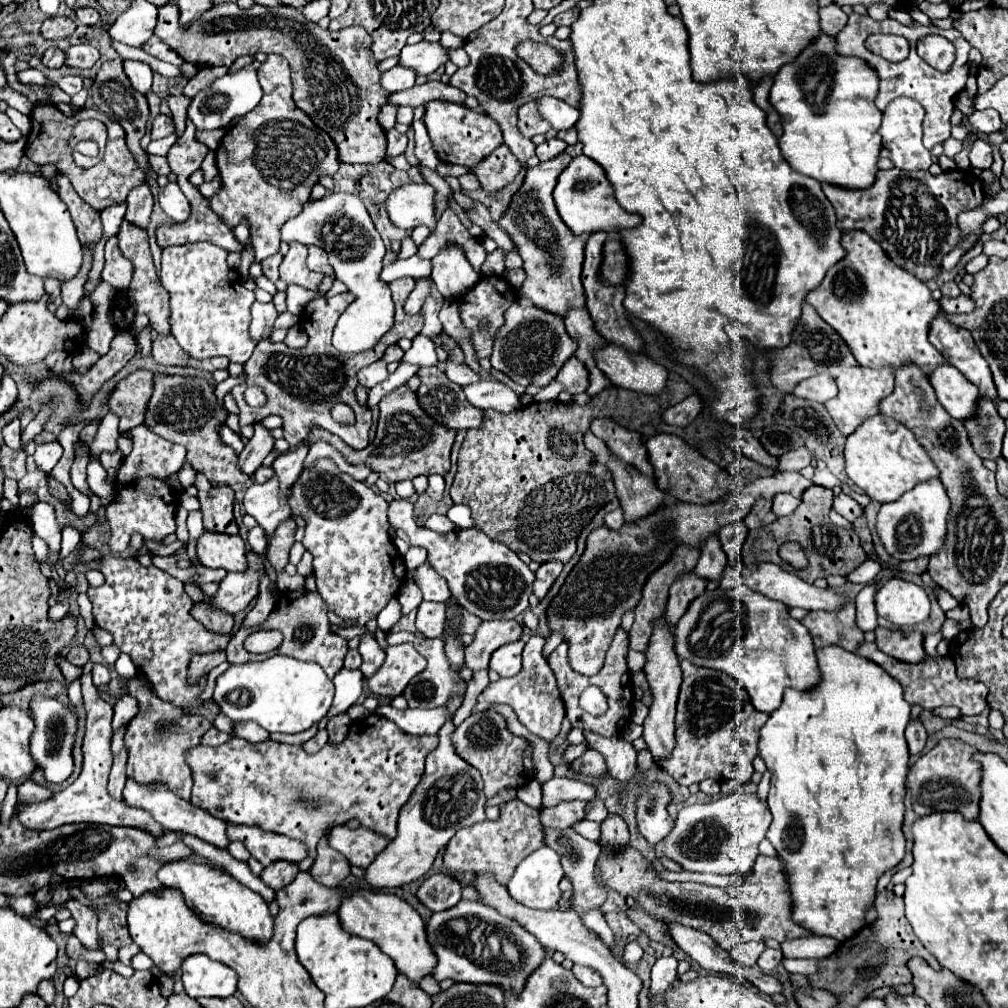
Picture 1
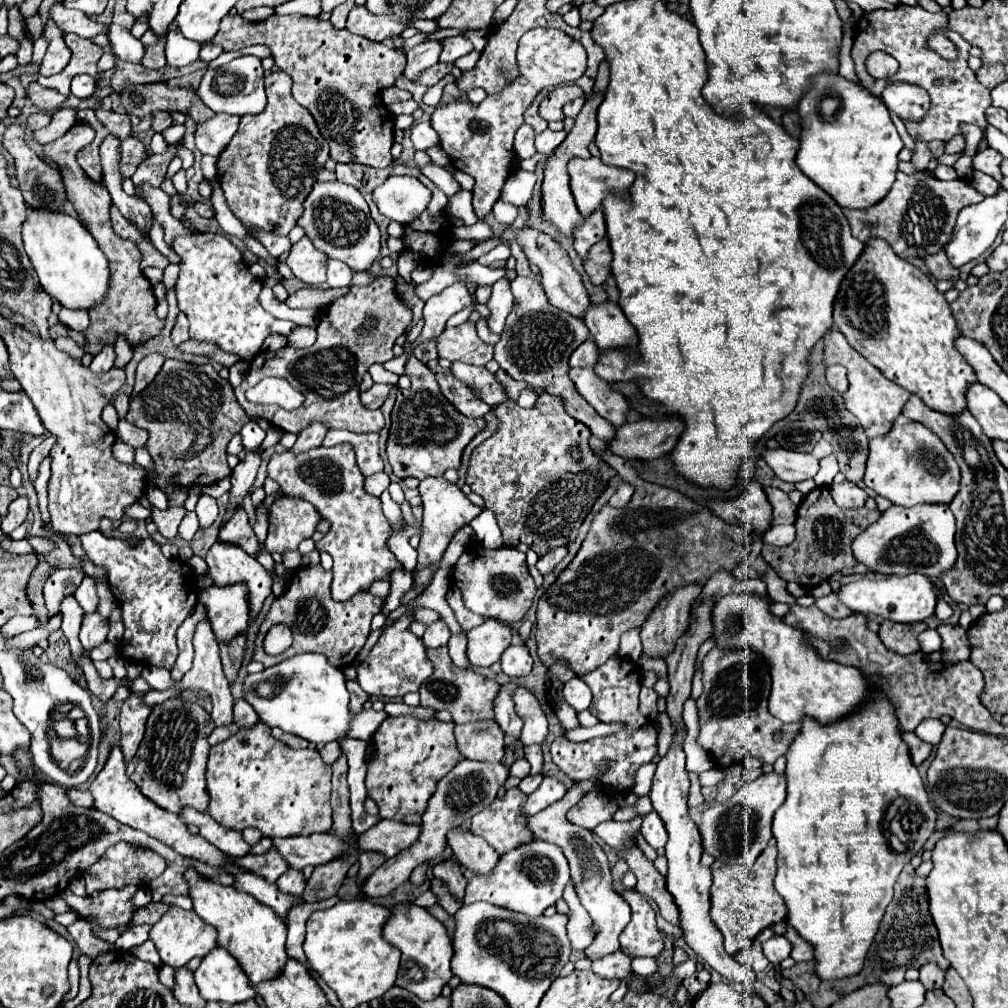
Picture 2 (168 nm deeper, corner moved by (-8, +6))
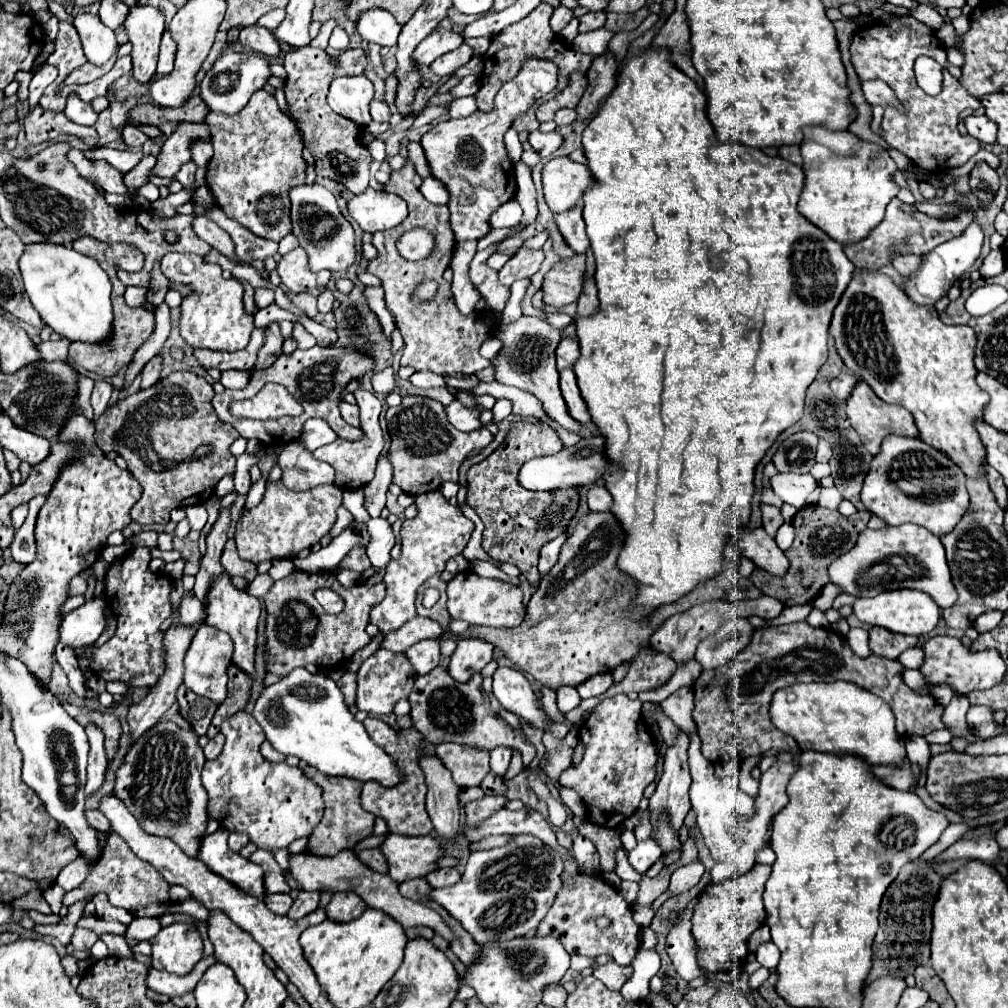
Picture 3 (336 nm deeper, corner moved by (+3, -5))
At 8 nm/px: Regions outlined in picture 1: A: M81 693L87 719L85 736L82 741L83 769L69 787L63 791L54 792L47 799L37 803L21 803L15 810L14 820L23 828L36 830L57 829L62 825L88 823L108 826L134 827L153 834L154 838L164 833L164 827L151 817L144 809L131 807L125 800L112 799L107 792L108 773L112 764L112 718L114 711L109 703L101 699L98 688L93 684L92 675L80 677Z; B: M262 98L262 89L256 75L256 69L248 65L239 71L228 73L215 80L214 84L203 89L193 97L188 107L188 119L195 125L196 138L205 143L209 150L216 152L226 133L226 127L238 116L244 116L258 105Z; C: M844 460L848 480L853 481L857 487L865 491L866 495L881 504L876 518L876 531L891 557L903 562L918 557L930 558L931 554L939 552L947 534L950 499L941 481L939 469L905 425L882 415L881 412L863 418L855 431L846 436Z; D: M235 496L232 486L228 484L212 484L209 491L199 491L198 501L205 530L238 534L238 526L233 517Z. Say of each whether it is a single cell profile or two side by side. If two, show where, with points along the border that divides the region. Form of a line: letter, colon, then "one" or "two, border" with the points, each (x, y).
A: one
B: two, border (225, 128), (211, 129), (197, 131)
C: two, border (939, 476), (921, 480), (894, 500), (881, 504)
D: one

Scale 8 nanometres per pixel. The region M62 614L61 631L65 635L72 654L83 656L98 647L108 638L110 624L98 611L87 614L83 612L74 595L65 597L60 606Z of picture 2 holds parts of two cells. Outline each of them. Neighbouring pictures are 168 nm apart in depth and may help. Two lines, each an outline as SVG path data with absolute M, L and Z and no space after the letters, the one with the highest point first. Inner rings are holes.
M74 595L65 597L60 606L60 613L62 614L61 631L65 635L70 646L72 654L83 656L87 652L83 649L78 639L80 620L83 619L83 608L80 607Z
M98 611L95 613L84 613L83 619L80 620L78 639L86 652L98 647L108 638L110 624L108 619L101 617Z

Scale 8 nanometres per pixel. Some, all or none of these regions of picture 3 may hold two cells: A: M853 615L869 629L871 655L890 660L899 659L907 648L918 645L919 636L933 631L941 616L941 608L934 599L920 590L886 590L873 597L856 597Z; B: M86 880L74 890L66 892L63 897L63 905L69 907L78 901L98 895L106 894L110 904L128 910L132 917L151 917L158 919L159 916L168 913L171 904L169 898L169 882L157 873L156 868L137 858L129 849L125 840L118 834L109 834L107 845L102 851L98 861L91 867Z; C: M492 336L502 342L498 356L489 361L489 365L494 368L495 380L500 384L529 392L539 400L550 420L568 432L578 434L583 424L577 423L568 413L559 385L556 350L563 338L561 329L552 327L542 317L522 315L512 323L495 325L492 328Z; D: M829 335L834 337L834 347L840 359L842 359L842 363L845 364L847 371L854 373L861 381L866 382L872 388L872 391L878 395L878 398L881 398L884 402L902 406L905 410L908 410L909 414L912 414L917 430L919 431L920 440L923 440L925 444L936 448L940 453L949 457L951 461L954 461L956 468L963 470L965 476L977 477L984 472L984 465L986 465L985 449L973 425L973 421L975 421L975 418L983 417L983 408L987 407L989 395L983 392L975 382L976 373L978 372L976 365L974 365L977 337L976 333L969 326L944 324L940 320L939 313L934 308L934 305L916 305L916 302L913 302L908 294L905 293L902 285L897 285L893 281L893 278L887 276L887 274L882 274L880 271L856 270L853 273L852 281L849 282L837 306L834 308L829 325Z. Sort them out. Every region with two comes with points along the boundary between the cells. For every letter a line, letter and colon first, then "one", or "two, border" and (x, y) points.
A: two, border (868, 628), (874, 625), (881, 626), (898, 633), (914, 634), (917, 637)
B: one
C: one
D: one

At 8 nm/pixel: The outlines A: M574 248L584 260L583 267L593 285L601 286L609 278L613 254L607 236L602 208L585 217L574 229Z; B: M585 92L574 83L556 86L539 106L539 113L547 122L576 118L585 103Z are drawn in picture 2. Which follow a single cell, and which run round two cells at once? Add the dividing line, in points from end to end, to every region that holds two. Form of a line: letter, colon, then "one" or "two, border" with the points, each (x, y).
A: two, border (605, 236), (586, 253), (585, 260)
B: two, border (584, 96), (581, 95), (570, 100), (561, 109), (566, 117)

